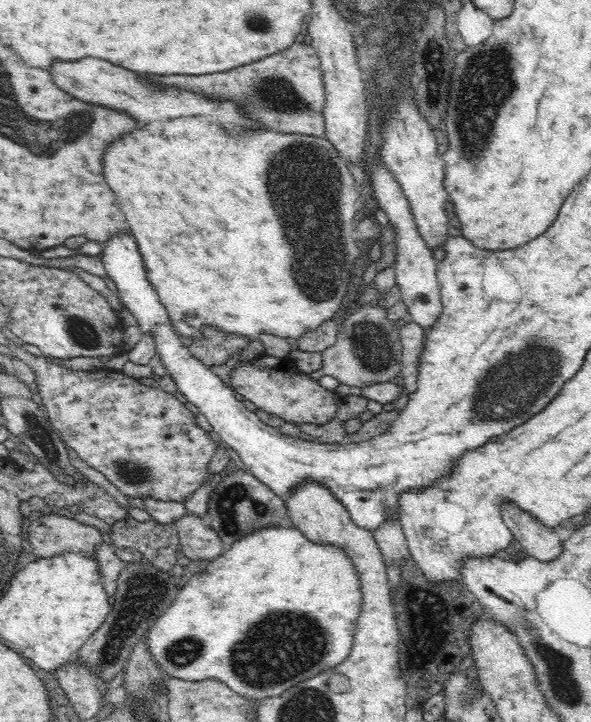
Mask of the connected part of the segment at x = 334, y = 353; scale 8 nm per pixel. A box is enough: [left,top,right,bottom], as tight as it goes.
[322,307,403,391]

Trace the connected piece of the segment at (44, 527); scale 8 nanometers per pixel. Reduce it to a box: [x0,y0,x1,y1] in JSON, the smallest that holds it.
[30,516,103,558]

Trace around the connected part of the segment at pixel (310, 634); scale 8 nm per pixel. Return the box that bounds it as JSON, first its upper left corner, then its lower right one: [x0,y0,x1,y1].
[150,523,365,700]

